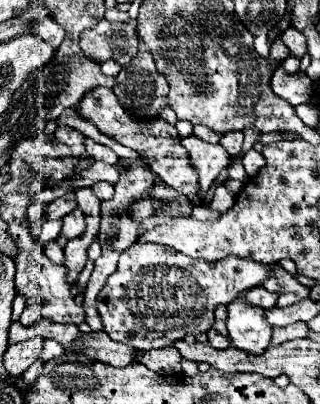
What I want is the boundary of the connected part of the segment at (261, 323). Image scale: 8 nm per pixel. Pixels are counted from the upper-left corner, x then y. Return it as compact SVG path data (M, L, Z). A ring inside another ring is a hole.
M239 295L227 305L225 325L233 347L255 355L263 353L269 347L273 327L269 327L265 309L249 305L245 295Z

